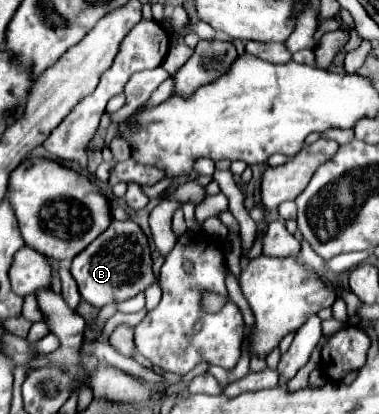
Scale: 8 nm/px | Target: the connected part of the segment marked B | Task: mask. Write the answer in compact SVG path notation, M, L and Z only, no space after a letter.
M113 220L111 226L73 260L71 274L79 286L81 298L87 300L91 306L103 308L107 304L123 302L145 292L155 282L151 266L153 260L145 232L131 220Z

